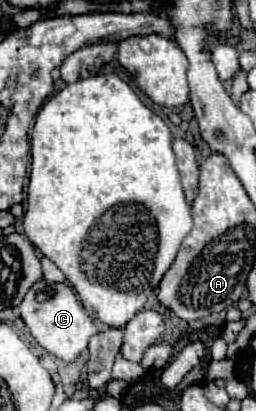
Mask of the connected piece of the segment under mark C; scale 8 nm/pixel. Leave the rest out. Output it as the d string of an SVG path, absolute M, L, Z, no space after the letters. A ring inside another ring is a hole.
M40 280L32 284L32 288L28 290L20 304L20 316L28 326L32 338L46 352L58 356L64 362L74 362L88 348L88 340L94 334L98 334L98 328L84 310L84 304L80 304L80 298L76 296L74 288L68 286L66 282L50 284L46 280Z

